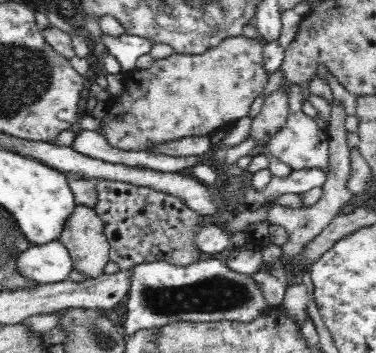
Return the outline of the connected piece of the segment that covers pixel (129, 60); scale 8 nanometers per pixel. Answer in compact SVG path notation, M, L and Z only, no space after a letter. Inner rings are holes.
M102 33L96 37L96 41L102 42L110 54L113 54L121 64L121 72L136 69L136 60L139 56L150 54L153 42L137 35L124 34L120 37L112 37Z

